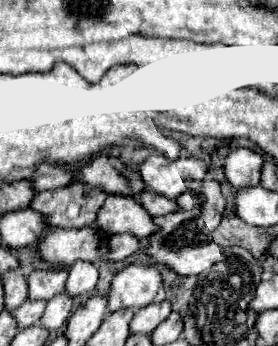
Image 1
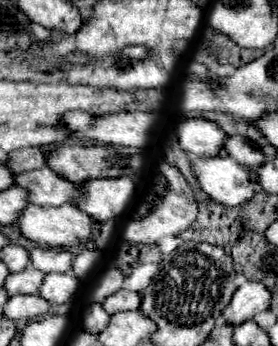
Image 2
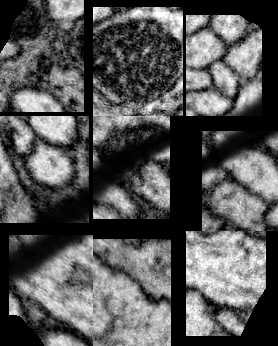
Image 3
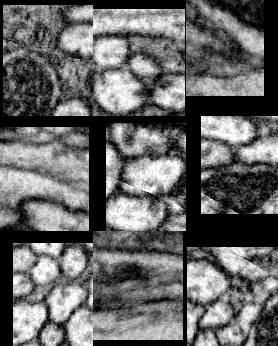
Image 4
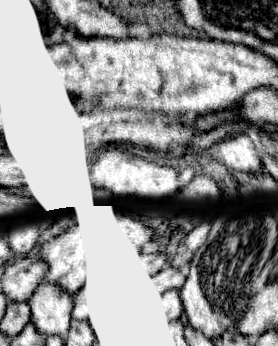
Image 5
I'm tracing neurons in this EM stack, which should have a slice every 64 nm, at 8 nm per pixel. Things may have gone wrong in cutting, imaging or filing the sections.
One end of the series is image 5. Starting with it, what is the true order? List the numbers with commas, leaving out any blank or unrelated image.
5, 4, 2, 3, 1

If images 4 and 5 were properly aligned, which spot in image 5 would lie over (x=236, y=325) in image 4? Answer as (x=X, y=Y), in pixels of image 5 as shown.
(x=176, y=263)

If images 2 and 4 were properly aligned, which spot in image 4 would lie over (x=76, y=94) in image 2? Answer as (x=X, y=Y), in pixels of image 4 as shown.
(x=53, y=188)

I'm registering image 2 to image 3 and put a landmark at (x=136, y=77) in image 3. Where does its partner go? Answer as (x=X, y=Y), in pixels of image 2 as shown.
(x=191, y=267)

